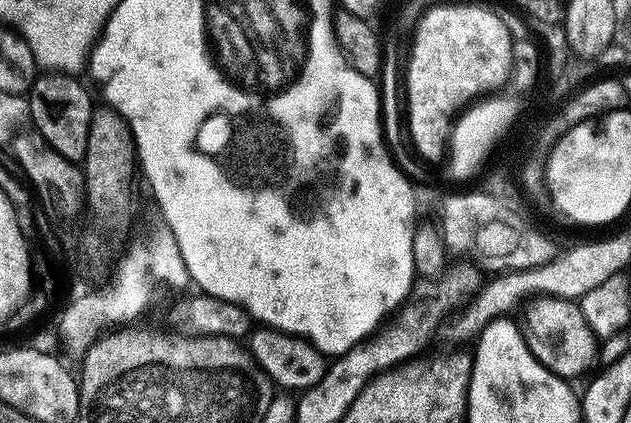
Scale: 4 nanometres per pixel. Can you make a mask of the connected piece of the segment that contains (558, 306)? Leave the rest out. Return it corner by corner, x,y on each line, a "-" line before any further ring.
537,294
524,308
525,313
519,317
520,331
531,354
547,370
557,376
572,378
583,375
593,363
598,363
599,338
587,324
587,318
583,318
580,303
559,296

